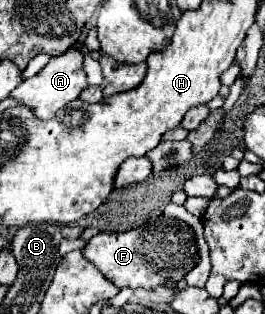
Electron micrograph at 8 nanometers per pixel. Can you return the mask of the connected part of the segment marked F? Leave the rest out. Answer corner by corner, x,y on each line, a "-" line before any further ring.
158,216
150,224
126,232
100,232
84,248
84,256
118,288
154,290
168,282
176,288
178,282
198,264
198,244
194,230
178,218

